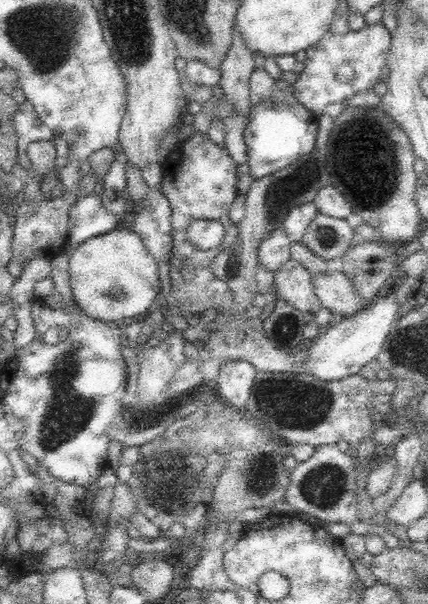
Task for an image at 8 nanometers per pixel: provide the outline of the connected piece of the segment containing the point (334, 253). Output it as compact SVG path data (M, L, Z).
M317 213L309 225L309 231L303 235L303 243L319 257L341 259L341 255L359 241L355 229L341 219Z

